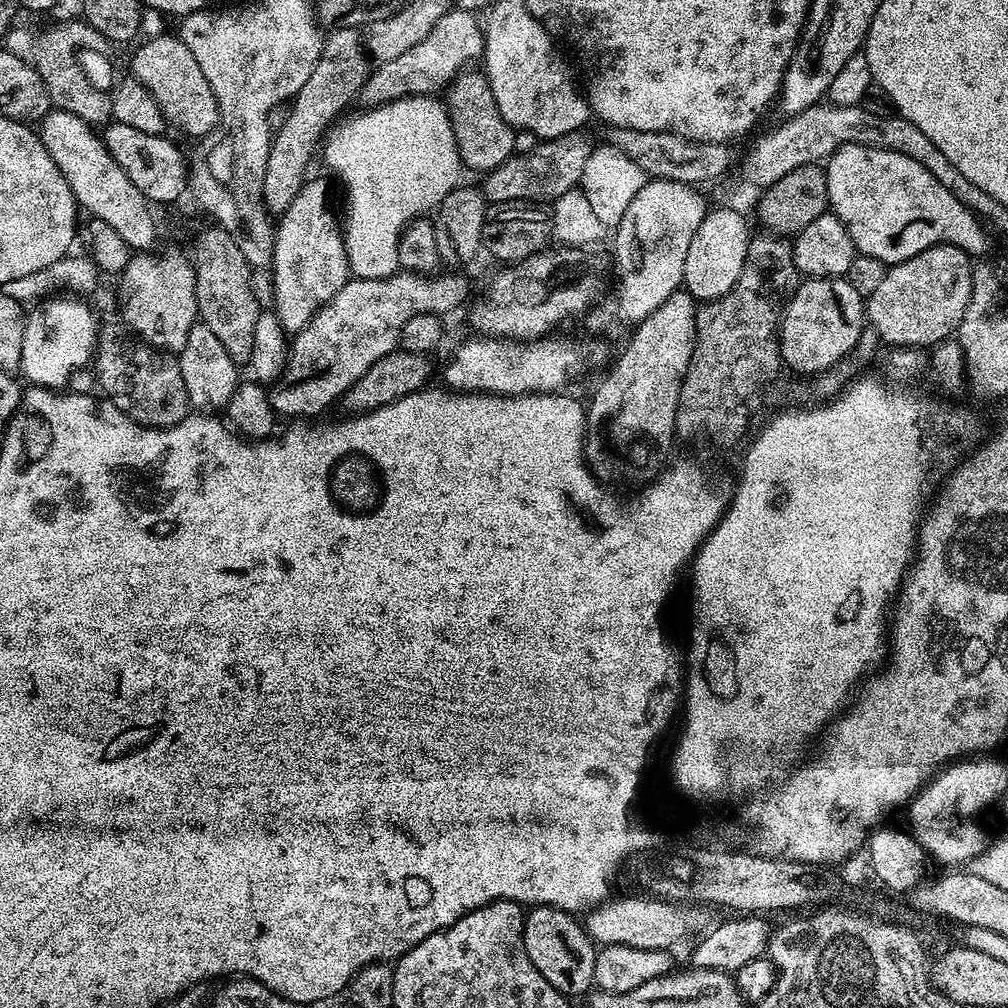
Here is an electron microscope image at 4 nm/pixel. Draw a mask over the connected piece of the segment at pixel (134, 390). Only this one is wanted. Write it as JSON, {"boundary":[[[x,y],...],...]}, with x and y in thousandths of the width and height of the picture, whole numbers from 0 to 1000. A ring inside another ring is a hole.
{"boundary":[[[100,324],[97,329],[93,365],[95,361],[95,377],[103,388],[100,390],[117,407],[147,425],[168,425],[181,419],[188,411],[188,402],[178,356],[170,349],[162,349],[160,345],[132,335],[126,328],[118,328]]]}

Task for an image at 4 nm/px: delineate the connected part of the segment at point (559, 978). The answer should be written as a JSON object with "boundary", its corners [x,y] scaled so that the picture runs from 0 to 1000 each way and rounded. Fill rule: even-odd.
{"boundary":[[[541,897],[529,900],[520,911],[520,941],[526,954],[530,954],[530,958],[538,966],[538,970],[542,970],[542,974],[546,974],[546,978],[550,978],[560,988],[578,989],[588,979],[593,937],[568,906],[559,905],[556,901],[547,901]],[[578,956],[579,964],[571,964]]]}

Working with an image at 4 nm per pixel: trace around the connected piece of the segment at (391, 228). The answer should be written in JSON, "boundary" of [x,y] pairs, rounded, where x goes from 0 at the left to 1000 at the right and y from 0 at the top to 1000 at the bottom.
{"boundary":[[[407,94],[357,110],[361,111],[324,132],[319,151],[321,147],[322,165],[341,182],[345,207],[341,214],[339,210],[339,229],[348,273],[359,278],[381,278],[398,269],[395,246],[401,227],[408,219],[436,206],[439,197],[457,182],[458,164],[443,106],[428,94]]]}

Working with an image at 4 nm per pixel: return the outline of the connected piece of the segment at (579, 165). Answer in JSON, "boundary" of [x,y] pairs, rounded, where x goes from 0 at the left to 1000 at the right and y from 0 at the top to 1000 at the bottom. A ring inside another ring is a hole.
{"boundary":[[[578,130],[566,131],[534,142],[526,152],[511,152],[505,155],[504,160],[495,163],[479,176],[480,197],[489,203],[527,200],[532,204],[540,204],[545,200],[551,200],[558,192],[574,184],[577,173],[581,169],[581,157],[585,157],[589,143],[579,134]]]}

